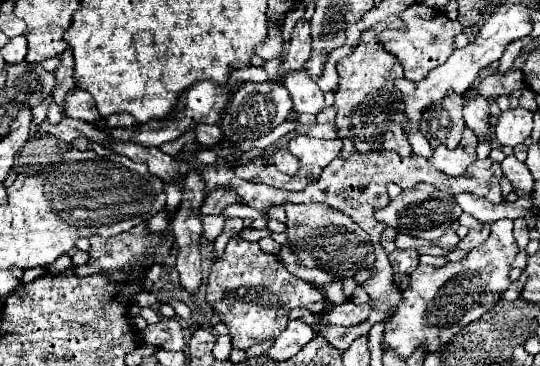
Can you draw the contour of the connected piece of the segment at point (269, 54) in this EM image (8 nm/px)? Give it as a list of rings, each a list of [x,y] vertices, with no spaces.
[[[269,20],[269,36],[265,38],[263,46],[257,48],[259,56],[263,60],[273,60],[283,52],[283,34],[281,34],[281,26],[273,20]]]

